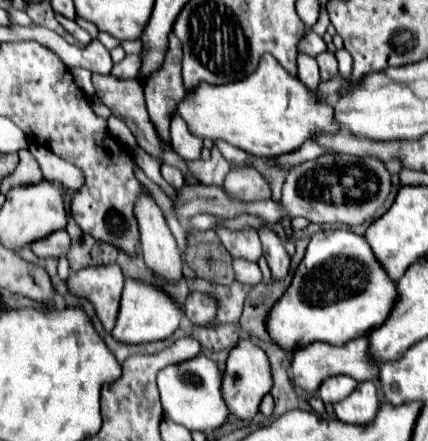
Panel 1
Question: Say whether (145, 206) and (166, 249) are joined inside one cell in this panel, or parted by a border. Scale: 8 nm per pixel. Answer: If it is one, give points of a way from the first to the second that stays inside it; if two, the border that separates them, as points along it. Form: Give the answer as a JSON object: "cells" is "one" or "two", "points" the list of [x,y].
{"cells":"one","points":[[150,229]]}

